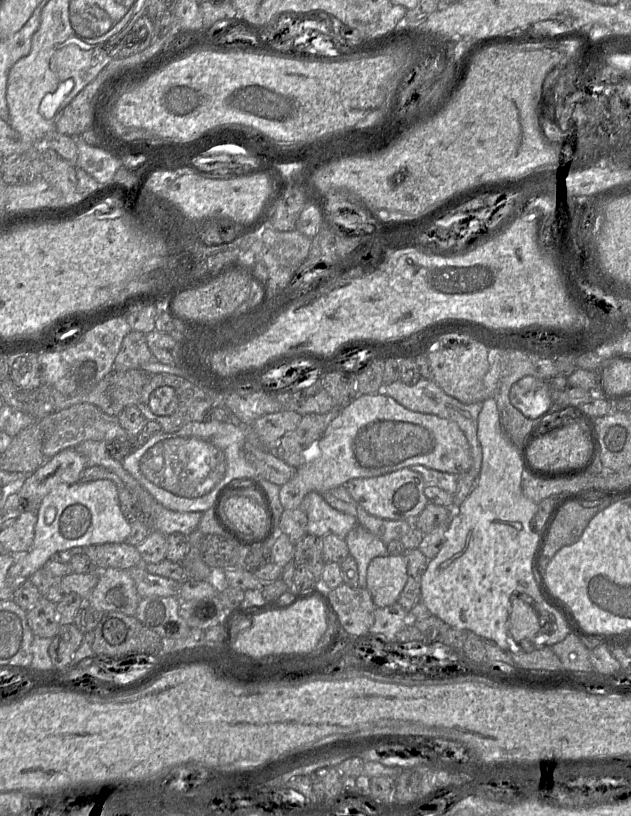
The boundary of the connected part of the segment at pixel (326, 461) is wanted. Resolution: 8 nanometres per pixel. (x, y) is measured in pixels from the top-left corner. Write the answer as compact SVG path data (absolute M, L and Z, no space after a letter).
M379 393L358 395L350 403L337 408L339 415L329 428L302 451L302 465L296 468L293 478L280 486L279 498L284 509L298 508L309 492L325 492L355 478L379 476L412 465L423 465L450 474L466 473L472 466L467 438L453 421L408 410L392 397Z

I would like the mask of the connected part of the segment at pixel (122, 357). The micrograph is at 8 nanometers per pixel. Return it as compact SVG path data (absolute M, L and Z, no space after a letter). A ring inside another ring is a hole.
M130 331L122 342L120 351L115 358L113 371L141 369L142 365L154 360L148 348L144 333Z

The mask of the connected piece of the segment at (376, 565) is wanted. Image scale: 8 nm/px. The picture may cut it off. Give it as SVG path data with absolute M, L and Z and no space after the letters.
M406 555L375 557L369 563L366 589L376 607L386 607L396 603L406 583Z

